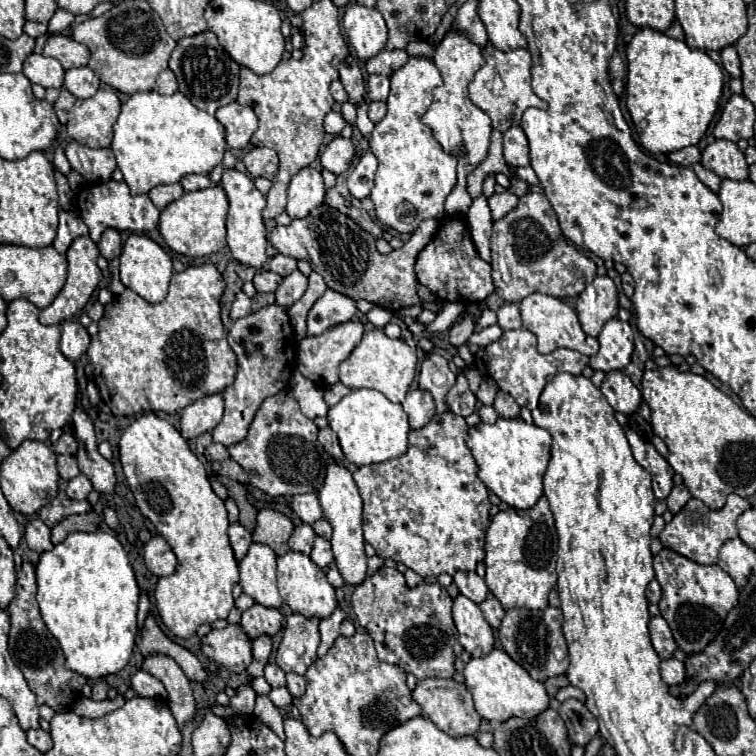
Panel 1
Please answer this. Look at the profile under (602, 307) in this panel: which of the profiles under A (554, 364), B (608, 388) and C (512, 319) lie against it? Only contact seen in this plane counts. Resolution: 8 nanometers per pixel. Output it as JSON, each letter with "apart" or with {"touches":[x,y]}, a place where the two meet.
{"A":"apart","B":"apart","C":"apart"}

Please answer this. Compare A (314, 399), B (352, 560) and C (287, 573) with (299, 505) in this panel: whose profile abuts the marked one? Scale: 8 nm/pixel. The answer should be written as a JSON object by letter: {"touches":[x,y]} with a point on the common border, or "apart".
{"A":"apart","B":{"touches":[320,507]},"C":"apart"}

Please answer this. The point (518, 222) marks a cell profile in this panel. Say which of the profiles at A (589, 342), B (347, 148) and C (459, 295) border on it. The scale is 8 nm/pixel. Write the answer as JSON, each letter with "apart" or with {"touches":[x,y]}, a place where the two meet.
{"A":{"touches":[542,293]},"B":"apart","C":{"touches":[491,276]}}

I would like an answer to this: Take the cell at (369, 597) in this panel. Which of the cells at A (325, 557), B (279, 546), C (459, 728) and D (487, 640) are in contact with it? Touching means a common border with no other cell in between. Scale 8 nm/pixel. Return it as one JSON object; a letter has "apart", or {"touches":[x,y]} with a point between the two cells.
{"A":"apart","B":"apart","C":{"touches":[435,677]},"D":{"touches":[455,626]}}

